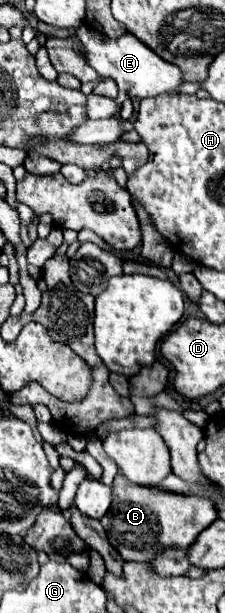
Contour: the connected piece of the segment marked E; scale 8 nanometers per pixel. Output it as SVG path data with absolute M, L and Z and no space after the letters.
M84 25L78 27L78 31L72 35L74 39L80 41L80 49L84 49L84 59L88 65L100 75L100 77L110 77L118 85L118 97L116 101L124 101L126 97L156 97L162 93L176 93L178 85L184 81L182 73L176 65L164 61L152 49L148 49L138 37L132 33L124 33L118 39L104 37L104 33L96 33L94 29L88 29Z

